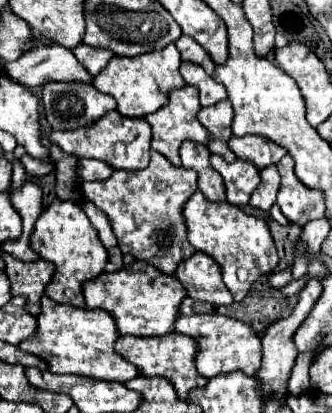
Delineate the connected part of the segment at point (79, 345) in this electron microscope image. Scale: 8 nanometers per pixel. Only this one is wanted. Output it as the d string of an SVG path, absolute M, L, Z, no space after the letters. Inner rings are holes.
M44 295L42 313L38 315L38 331L18 347L46 359L52 373L74 373L96 381L126 383L138 377L140 371L136 371L136 367L132 367L132 363L128 363L122 355L116 355L114 343L118 337L120 331L116 331L116 323L108 311L60 305Z

